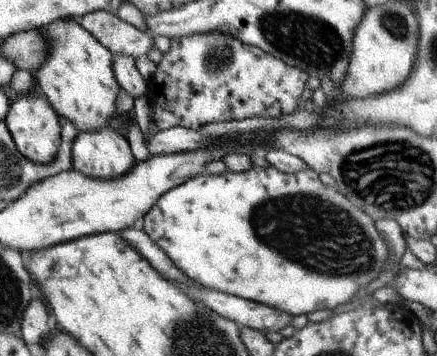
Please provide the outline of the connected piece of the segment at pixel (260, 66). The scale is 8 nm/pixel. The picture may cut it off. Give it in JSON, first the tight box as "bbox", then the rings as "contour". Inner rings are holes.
{"bbox":[146,32,309,131],"contour":[[[222,32],[180,36],[170,40],[170,48],[162,54],[160,62],[155,64],[156,71],[147,82],[146,97],[152,109],[152,130],[164,131],[172,127],[198,130],[204,124],[212,122],[242,120],[246,118],[279,118],[289,115],[298,106],[302,98],[304,84],[309,78],[293,66],[284,64],[282,60],[270,56],[259,47],[242,44]]]}

